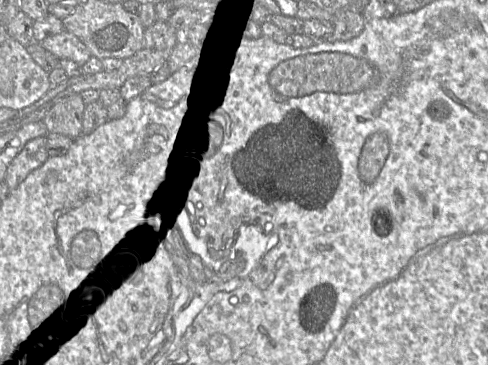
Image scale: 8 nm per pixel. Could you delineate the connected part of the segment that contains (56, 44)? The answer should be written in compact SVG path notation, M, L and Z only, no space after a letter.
M65 29L58 34L45 38L40 44L58 59L69 59L80 66L92 56L83 42Z

